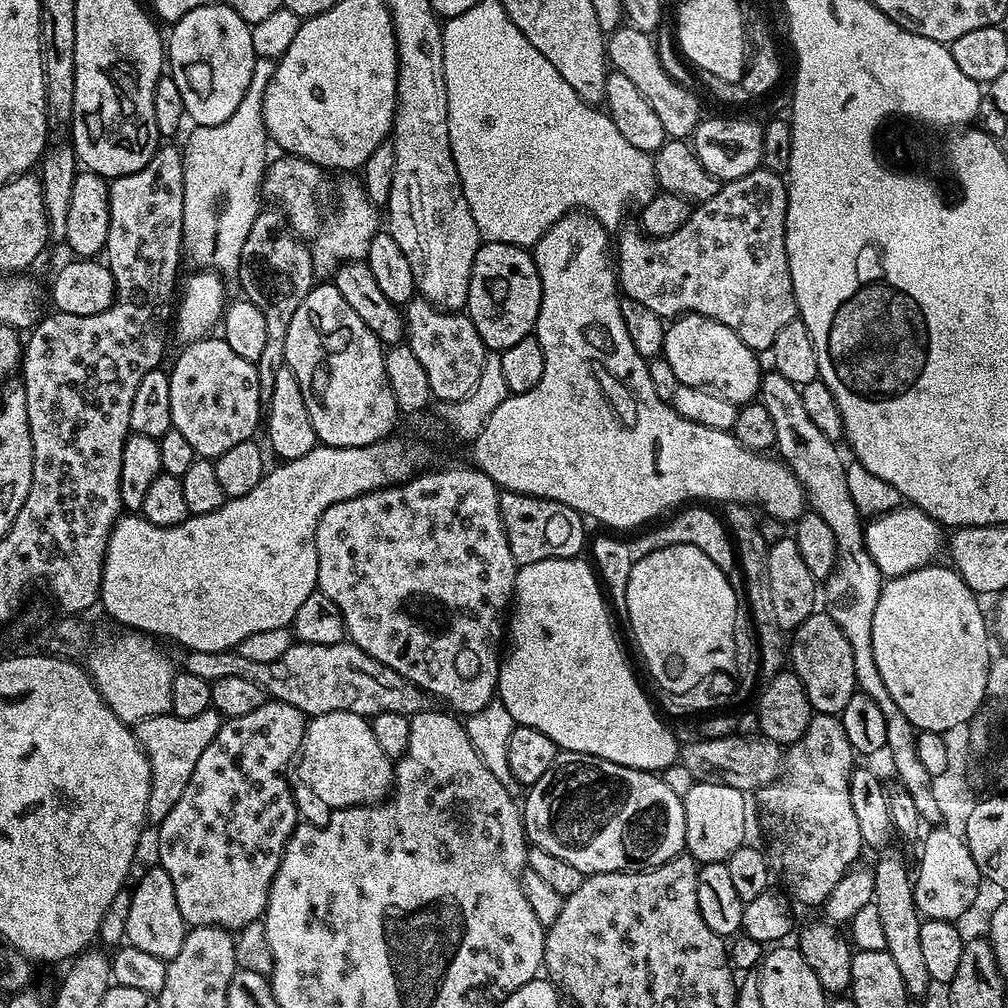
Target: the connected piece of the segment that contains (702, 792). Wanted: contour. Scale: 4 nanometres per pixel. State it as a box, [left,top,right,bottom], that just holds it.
[683,780,748,864]

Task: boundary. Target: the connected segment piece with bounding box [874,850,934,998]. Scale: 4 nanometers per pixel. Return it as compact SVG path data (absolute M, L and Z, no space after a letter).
M892 850L885 851L881 856L884 857L874 864L874 903L878 908L879 917L882 918L883 933L886 934L886 951L890 958L894 958L894 963L902 974L902 982L906 982L909 997L924 996L928 992L928 987L933 987L934 981L930 978L930 970L926 970L918 935L922 917L916 909L912 892L914 876L911 871L908 873L907 862L899 860Z

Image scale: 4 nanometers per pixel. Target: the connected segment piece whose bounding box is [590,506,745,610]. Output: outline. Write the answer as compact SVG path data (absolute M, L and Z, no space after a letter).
M681 507L679 511L672 514L677 514L677 516L669 515L667 517L669 520L666 521L665 524L657 523L655 526L652 526L657 526L657 528L649 527L647 530L644 530L649 530L649 532L641 531L639 534L629 535L632 536L629 540L619 540L619 538L616 537L619 535L616 534L604 534L608 536L598 537L593 544L591 541L590 552L592 548L592 556L590 555L590 560L594 565L594 571L613 609L623 609L624 591L628 585L630 570L634 570L634 566L638 562L642 562L642 558L646 558L646 554L650 554L659 548L678 546L679 544L682 546L698 546L698 550L702 550L702 554L706 554L706 558L710 558L710 562L714 562L714 566L718 566L722 571L728 574L728 581L737 598L745 595L744 575L740 572L740 566L736 559L736 549L732 543L732 537L723 519L721 519L717 513L715 516L715 514L708 508L711 507Z

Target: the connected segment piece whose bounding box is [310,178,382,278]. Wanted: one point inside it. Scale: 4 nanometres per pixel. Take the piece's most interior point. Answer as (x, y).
(346, 236)

